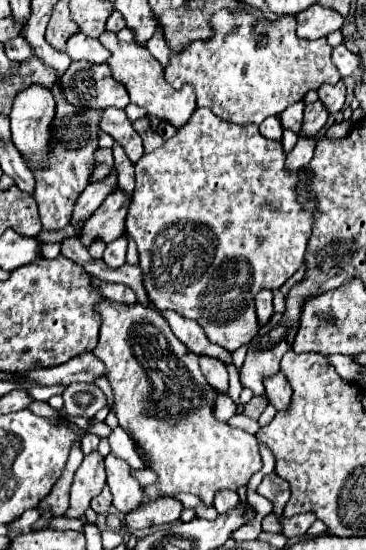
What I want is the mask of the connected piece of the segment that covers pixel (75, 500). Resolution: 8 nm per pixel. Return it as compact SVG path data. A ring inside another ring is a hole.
M90 452L84 456L84 462L76 470L70 486L70 510L66 516L82 518L86 508L90 506L90 500L98 494L98 490L102 490L102 486L106 484L102 462L104 458L98 452Z

